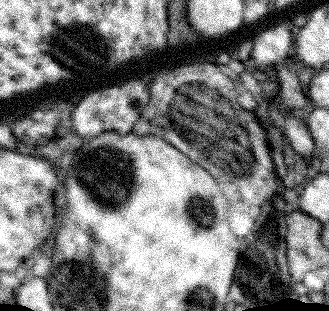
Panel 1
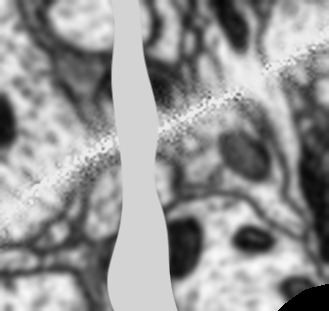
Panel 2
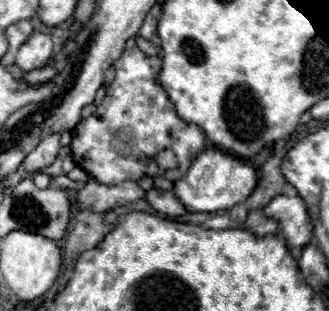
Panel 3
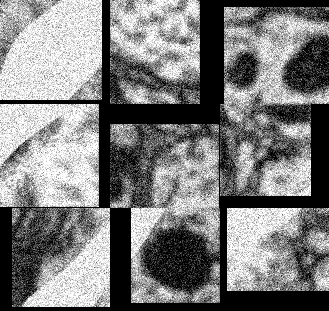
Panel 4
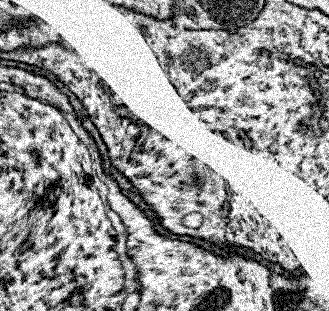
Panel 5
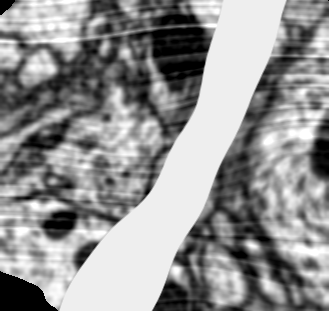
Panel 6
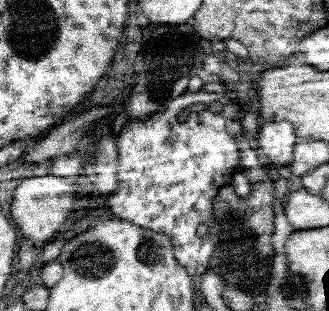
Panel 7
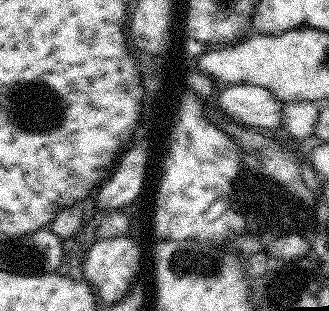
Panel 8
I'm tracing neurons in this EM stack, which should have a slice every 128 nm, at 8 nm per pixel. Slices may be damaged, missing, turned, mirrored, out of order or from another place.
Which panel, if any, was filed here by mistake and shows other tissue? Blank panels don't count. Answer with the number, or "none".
5

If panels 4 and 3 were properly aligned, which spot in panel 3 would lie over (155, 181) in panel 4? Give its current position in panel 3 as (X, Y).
(298, 154)

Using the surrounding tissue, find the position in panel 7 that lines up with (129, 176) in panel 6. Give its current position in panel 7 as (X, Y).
(143, 167)

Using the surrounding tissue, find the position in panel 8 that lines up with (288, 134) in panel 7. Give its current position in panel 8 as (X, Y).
(269, 95)

